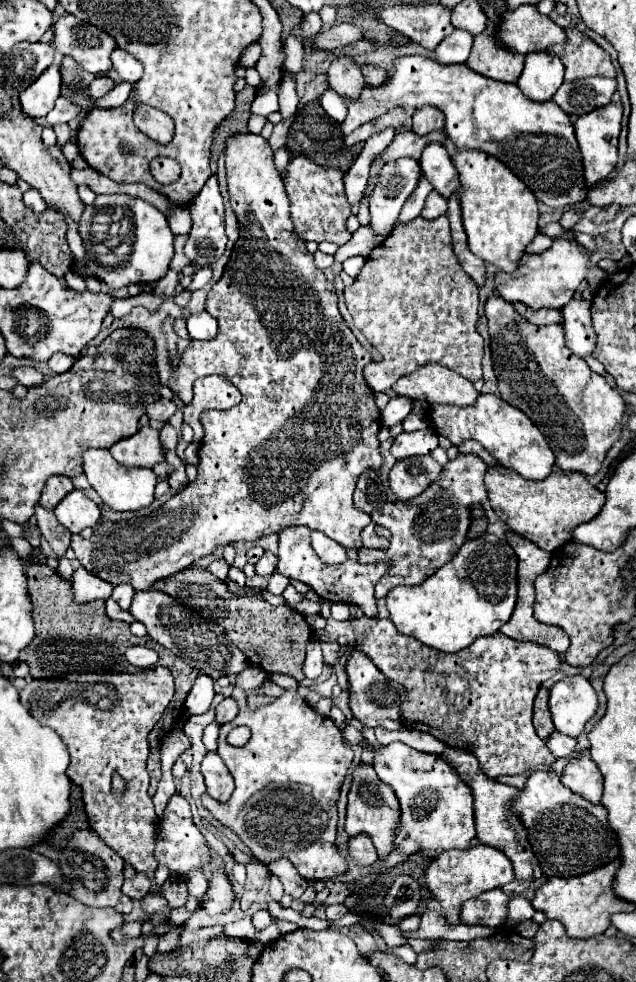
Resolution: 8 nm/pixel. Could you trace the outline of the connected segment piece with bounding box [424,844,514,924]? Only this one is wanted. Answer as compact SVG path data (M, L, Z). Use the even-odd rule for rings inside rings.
M476 844L468 850L446 850L442 852L426 870L424 880L430 888L430 892L438 898L438 902L444 908L444 916L448 918L450 924L458 924L458 910L460 904L472 896L480 896L480 892L504 886L514 880L512 872L512 862L496 848Z

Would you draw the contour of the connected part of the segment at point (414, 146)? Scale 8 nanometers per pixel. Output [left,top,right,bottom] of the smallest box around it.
[376,130,428,162]

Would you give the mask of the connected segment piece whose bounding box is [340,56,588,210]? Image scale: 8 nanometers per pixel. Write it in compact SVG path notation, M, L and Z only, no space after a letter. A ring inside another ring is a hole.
M402 56L394 62L394 70L386 84L380 88L366 86L358 102L344 102L348 106L348 116L340 128L344 136L394 106L436 106L446 114L448 138L458 148L484 150L496 156L534 192L542 204L562 210L586 200L588 186L584 182L582 154L570 116L552 100L534 102L526 98L516 84L488 80L486 76L472 72L466 64L442 66L424 56Z

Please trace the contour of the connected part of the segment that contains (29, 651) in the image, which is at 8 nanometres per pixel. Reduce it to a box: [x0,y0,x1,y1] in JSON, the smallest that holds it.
[18,562,136,678]

